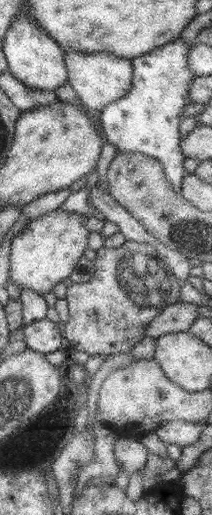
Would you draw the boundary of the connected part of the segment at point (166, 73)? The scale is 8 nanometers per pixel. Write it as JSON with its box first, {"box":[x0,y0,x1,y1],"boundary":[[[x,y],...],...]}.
{"box":[97,37,196,196],"boundary":[[[178,37],[148,54],[139,55],[138,58],[130,60],[133,67],[130,92],[126,96],[122,96],[122,99],[112,102],[97,112],[104,129],[104,141],[114,144],[117,153],[138,152],[158,159],[163,166],[168,184],[180,196],[182,196],[182,179],[186,173],[183,165],[184,156],[180,150],[180,114],[182,114],[184,107],[190,103],[188,93],[192,81],[196,78],[188,67],[188,55],[190,55],[190,48],[192,47],[192,43],[187,44],[182,37]]]}

